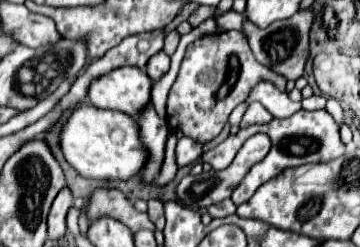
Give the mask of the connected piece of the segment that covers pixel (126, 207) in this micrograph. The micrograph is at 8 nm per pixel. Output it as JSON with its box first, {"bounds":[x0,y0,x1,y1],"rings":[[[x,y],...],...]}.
{"bounds":[84,189,154,231],"rings":[[[96,189],[90,201],[84,205],[84,213],[90,223],[100,217],[110,217],[128,225],[130,231],[138,229],[154,231],[154,225],[148,219],[148,215],[136,211],[132,203],[118,189]]]}

